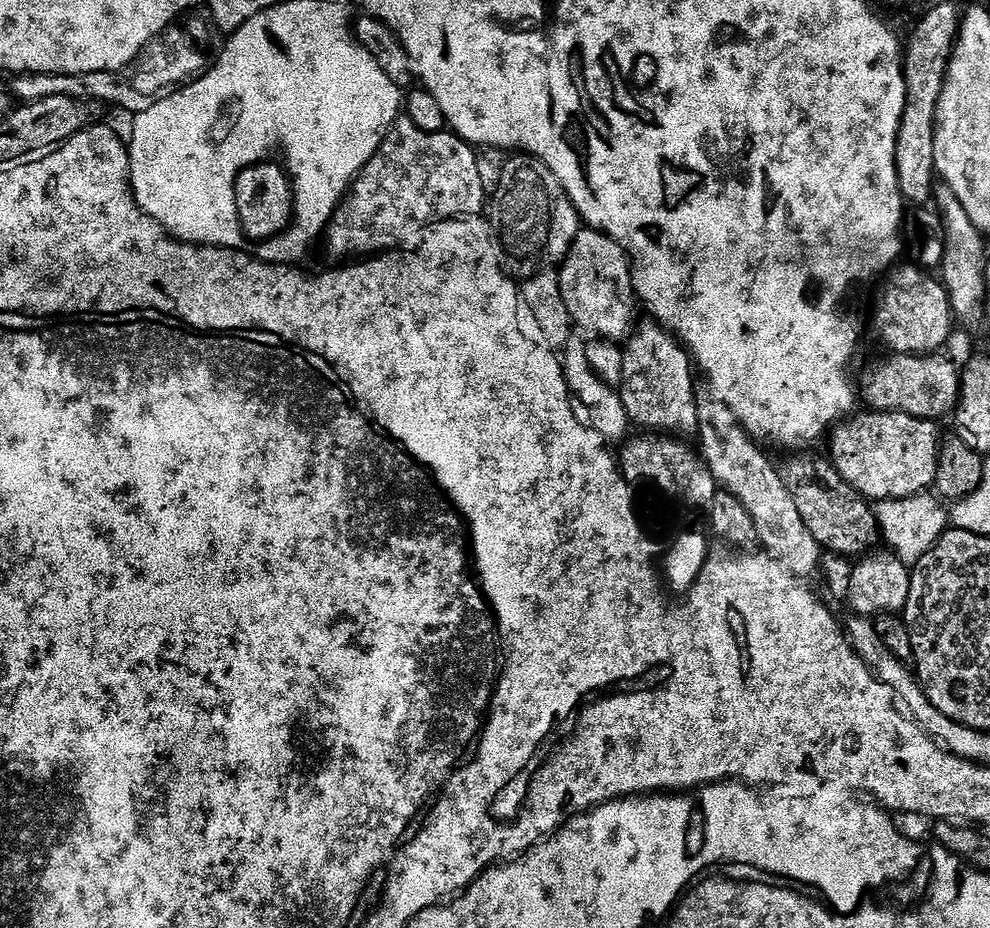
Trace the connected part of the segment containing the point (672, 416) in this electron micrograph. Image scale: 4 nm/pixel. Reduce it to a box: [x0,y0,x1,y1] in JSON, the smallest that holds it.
[618,322,700,434]

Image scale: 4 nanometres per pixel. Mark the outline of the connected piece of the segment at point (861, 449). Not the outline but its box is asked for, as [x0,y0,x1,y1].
[830,410,942,502]

